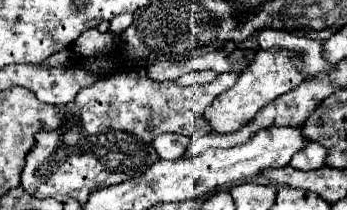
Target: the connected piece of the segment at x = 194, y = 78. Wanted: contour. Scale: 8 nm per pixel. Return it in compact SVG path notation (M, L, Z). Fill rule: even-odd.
M192 71L192 73L186 73L184 77L174 79L172 83L178 83L180 87L190 87L194 83L210 83L214 79L216 79L216 71Z

